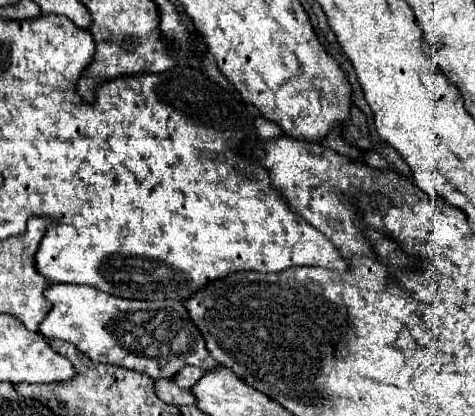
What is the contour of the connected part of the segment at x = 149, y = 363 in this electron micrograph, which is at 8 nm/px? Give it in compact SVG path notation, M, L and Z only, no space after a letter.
M53 284L45 290L53 308L39 324L45 338L75 344L95 364L115 364L147 374L153 380L173 378L183 366L215 370L219 362L211 358L205 340L187 316L187 308L177 300L125 300L91 286Z

